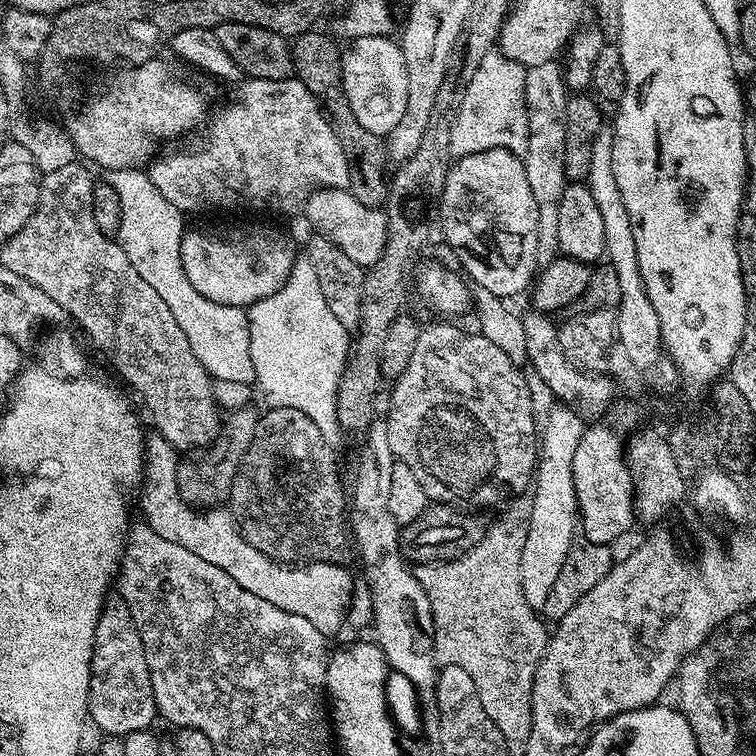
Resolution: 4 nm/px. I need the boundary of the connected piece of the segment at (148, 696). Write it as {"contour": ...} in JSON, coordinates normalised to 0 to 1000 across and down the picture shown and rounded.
{"contour":[[[157,786],[144,787],[132,808],[122,866],[116,944],[120,956],[127,956],[143,976],[163,976],[185,966],[197,966],[209,952],[188,844],[183,844],[183,828],[177,828],[177,817],[172,817],[172,802],[167,802]]]}

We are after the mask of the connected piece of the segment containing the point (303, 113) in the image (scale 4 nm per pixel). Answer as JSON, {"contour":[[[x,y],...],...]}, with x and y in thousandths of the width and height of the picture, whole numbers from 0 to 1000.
{"contour":[[[328,103],[311,118],[311,122],[312,132],[304,134],[282,156],[279,152],[272,164],[275,181],[261,196],[243,196],[239,201],[222,201],[218,206],[212,208],[208,205],[200,213],[198,221],[194,224],[198,241],[204,241],[209,257],[214,257],[214,262],[220,262],[220,267],[225,267],[225,272],[230,272],[245,283],[253,283],[253,280],[312,280],[316,275],[329,275],[333,280],[349,280],[353,275],[360,280],[386,280],[390,275],[392,279],[401,276],[402,266],[407,263],[410,251],[419,249],[463,250],[463,214],[458,209],[458,204],[452,204],[452,188],[447,188],[444,171],[439,168],[439,161],[434,157],[423,134],[415,124],[410,124],[410,119],[405,119],[405,114],[399,114],[397,106],[390,103],[378,106]]]}

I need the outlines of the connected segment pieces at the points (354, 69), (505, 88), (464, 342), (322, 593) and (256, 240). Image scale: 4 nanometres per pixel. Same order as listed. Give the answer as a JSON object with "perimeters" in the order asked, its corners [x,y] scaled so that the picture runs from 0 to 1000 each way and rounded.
{"perimeters":[[[[517,46],[474,48],[462,58],[450,75],[450,93],[463,146],[484,172],[512,181],[537,147],[537,77],[532,77],[529,60]]],[[[660,66],[648,67],[643,77],[638,77],[627,103],[622,103],[622,114],[616,114],[616,130],[611,130],[611,146],[606,146],[606,156],[595,177],[599,208],[620,206],[655,196],[693,202],[697,196],[697,172],[690,167],[693,97],[692,85],[669,77]]],[[[582,426],[557,438],[553,454],[548,456],[548,470],[542,474],[542,484],[519,509],[519,530],[513,534],[513,583],[520,604],[528,612],[542,616],[542,623],[553,631],[558,648],[563,648],[567,663],[578,667],[595,667],[610,675],[640,675],[635,672],[656,672],[671,668],[679,659],[688,659],[700,649],[706,635],[709,611],[712,607],[712,552],[701,537],[701,516],[694,493],[675,479],[664,463],[653,458],[634,438],[618,439],[614,434],[602,434],[602,427]]],[[[210,574],[196,582],[196,623],[188,636],[188,661],[185,669],[190,690],[200,696],[206,706],[222,717],[231,717],[271,739],[280,749],[299,754],[320,780],[341,786],[378,807],[384,812],[399,812],[430,844],[439,840],[455,825],[460,815],[460,803],[466,799],[466,762],[454,746],[368,746],[354,741],[345,729],[337,728],[313,701],[312,688],[303,673],[286,669],[271,677],[259,676],[249,668],[238,652],[235,616],[238,601]]],[[[250,300],[241,315],[238,329],[241,331],[241,354],[246,357],[246,368],[251,368],[251,374],[257,378],[257,384],[262,384],[262,389],[278,394],[278,399],[288,399],[299,405],[315,405],[320,409],[340,402],[347,394],[357,394],[357,389],[362,389],[362,384],[372,381],[378,373],[378,368],[384,368],[384,357],[394,337],[393,329],[386,329],[385,320],[365,302],[302,302],[298,307],[274,307],[270,302]]]]}

